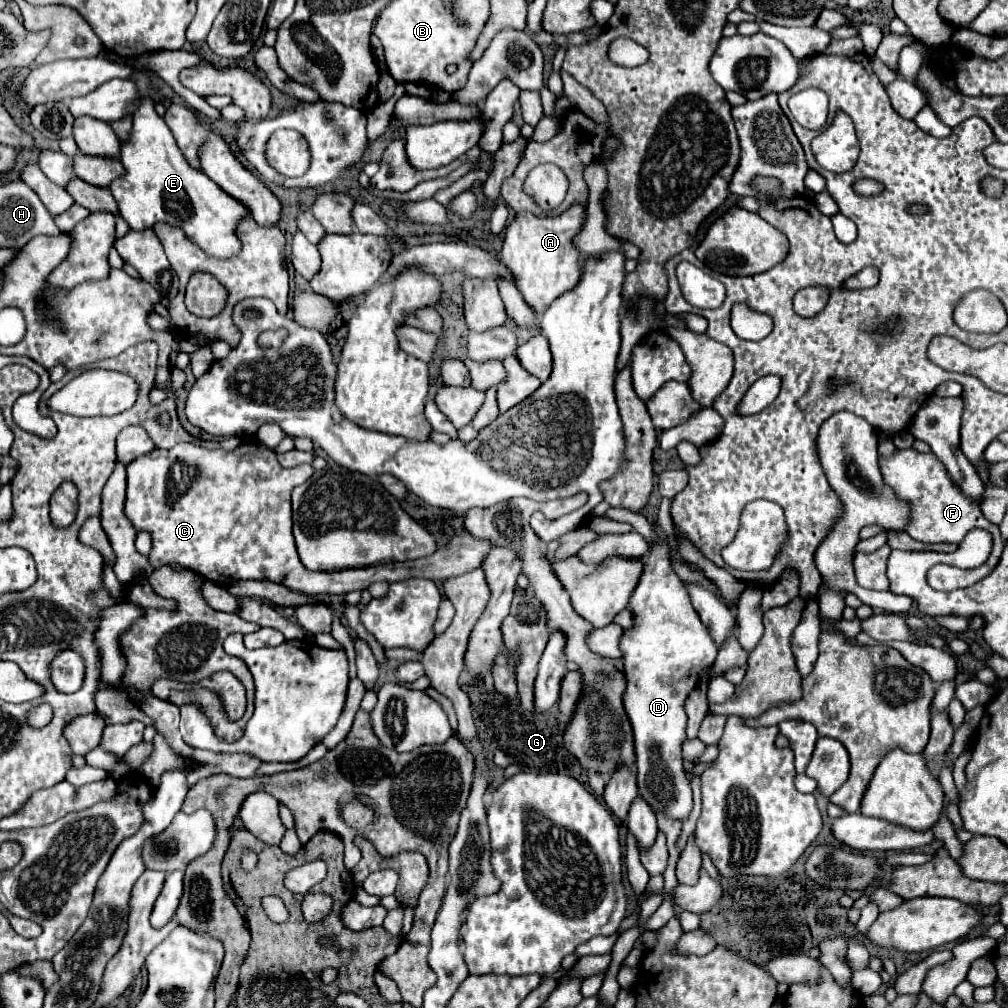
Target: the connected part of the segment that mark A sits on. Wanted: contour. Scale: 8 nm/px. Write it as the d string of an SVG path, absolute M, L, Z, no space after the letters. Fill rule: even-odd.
M575 202L561 214L549 214L545 218L535 216L533 212L521 210L515 214L511 224L505 230L501 258L503 264L515 274L515 284L523 294L525 302L541 314L559 294L567 292L575 286L575 280L581 278L579 258L581 252L573 244L573 236L577 236L585 224L587 202Z

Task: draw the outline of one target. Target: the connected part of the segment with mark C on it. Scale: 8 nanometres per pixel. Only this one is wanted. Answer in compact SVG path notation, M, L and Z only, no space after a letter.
M189 442L177 444L169 450L155 448L153 452L133 460L129 464L129 494L125 502L127 518L137 530L147 530L153 536L153 550L149 562L153 568L163 564L179 564L187 570L195 570L205 580L215 582L217 586L229 588L237 580L271 580L287 586L289 590L319 596L319 594L347 594L351 590L369 588L377 580L399 582L413 576L441 582L445 578L461 576L465 572L483 568L483 562L493 548L491 540L473 538L471 534L461 534L453 538L445 548L439 548L435 554L409 562L387 562L367 568L347 568L339 572L309 572L299 556L291 534L291 490L297 484L303 484L311 478L313 466L301 464L291 470L279 466L275 452L271 452L261 442L237 446L233 452L225 450L207 450Z

